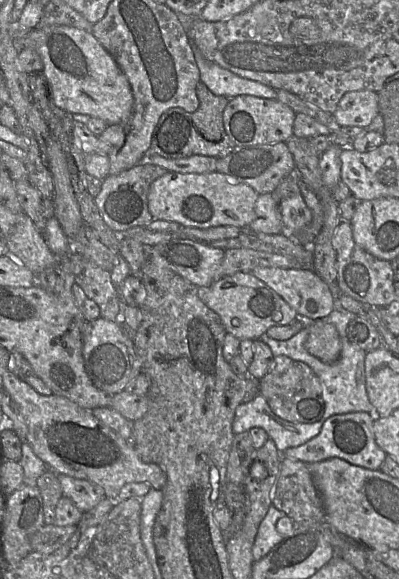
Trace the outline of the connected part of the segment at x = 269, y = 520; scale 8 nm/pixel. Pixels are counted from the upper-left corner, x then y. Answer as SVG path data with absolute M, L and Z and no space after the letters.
M270 506L267 514L261 521L252 546L253 560L259 561L266 556L273 547L280 543L285 536L276 529L278 520L287 516L284 512L274 506Z

